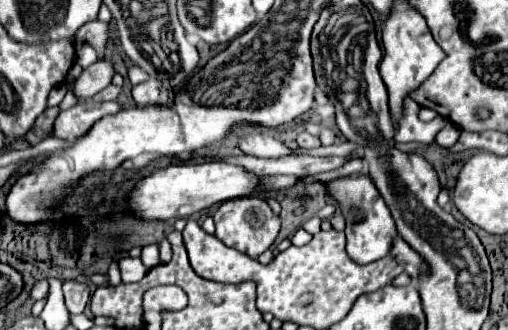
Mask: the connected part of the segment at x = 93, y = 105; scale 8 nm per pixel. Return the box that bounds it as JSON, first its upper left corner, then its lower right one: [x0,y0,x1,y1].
[53,102,123,142]

